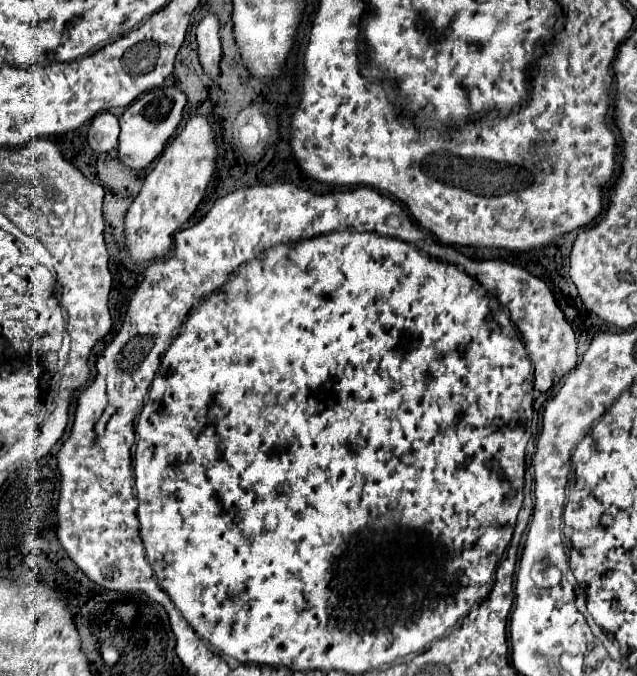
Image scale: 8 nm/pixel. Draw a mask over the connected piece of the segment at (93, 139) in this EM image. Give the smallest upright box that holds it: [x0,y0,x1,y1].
[88,111,120,153]

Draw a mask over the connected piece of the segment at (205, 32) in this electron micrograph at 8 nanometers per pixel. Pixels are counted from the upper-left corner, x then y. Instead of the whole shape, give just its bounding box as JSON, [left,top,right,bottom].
[196,13,222,79]

